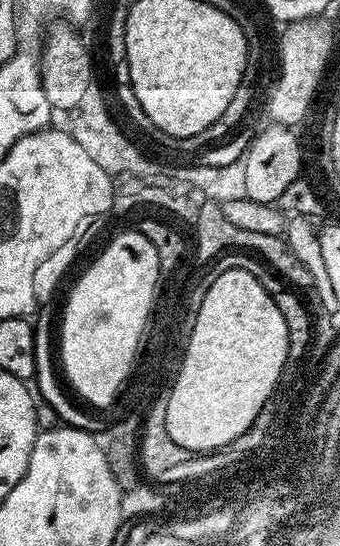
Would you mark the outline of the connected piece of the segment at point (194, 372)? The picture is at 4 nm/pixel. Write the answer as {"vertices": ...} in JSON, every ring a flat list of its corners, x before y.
{"vertices":[[222,268,220,272,218,277,210,280,199,315,195,315,195,327,191,331,193,345,189,348,185,372,177,373,177,378,171,382,170,401,163,417,167,435,177,447,193,455,220,450,244,438,256,423,261,408,268,403,269,396,272,393,274,396,282,380,281,372,290,360,287,355,287,323,283,323,283,311,275,307,275,299,268,288,246,269]]}

